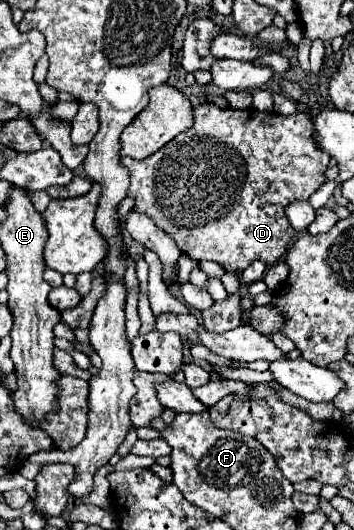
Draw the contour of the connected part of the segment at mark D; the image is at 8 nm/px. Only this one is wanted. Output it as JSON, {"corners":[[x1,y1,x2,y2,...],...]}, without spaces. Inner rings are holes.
{"corners":[[209,101,201,103,201,105,195,107,195,123,193,123,193,127,189,131,183,131,173,141,169,141,165,147,161,147,159,151,155,151,153,155,145,157,141,161,121,157,121,165,131,175,127,197,135,199,133,211,149,215,161,231,165,231,167,235,173,237,179,251,189,255,195,261,215,261,215,263,223,265,225,271,229,271,229,273,241,273,253,261,261,261,267,267,271,267,271,265,281,261,281,257,289,251,289,247,295,241,295,229,289,225,289,219,285,219,285,207,289,203,293,203,293,201,309,199,311,193,315,193,325,183,325,169,329,167,331,157,325,155,323,151,317,151,311,133,313,133,313,125,311,125,311,121,309,121,309,117,305,113,295,113,295,115,285,117,285,115,277,115,277,113,263,113,263,111,257,111,253,107,249,107,249,109,233,109,233,107,221,109,221,107,217,107,215,103,209,103]]}

